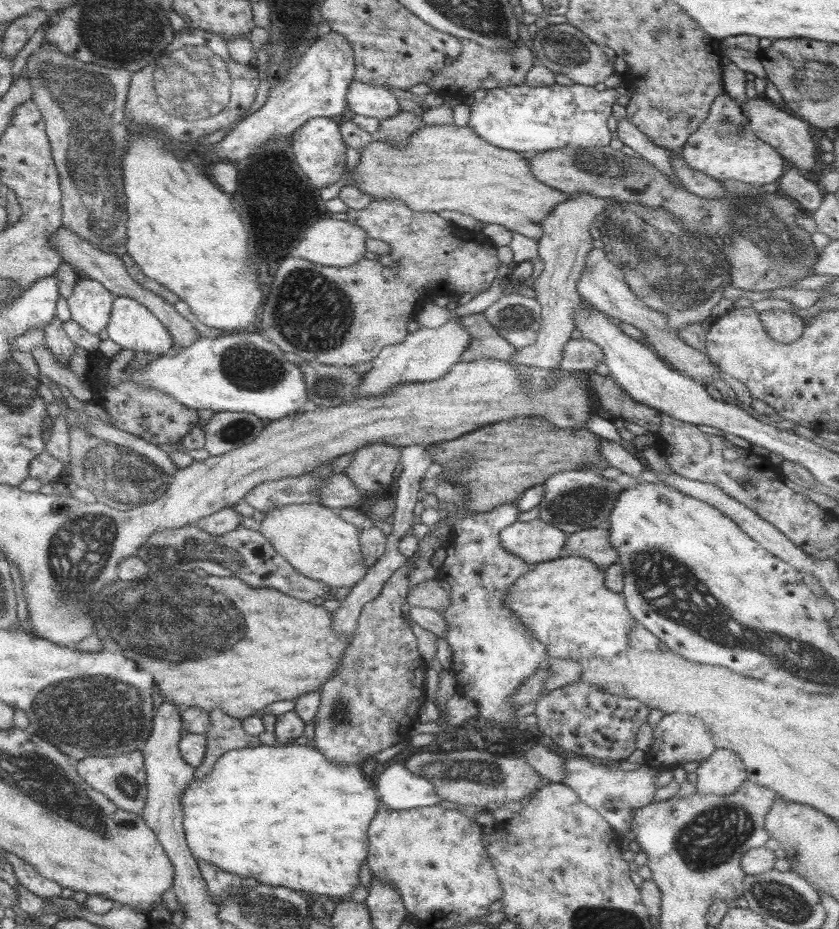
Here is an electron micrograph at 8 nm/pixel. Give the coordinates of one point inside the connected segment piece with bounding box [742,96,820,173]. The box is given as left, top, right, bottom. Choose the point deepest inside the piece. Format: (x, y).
(790, 136)

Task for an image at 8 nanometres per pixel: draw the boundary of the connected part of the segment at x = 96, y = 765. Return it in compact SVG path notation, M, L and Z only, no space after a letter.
M124 752L116 756L87 756L74 761L77 773L92 788L105 794L118 808L128 812L141 814L147 797L147 772L144 766L143 752Z

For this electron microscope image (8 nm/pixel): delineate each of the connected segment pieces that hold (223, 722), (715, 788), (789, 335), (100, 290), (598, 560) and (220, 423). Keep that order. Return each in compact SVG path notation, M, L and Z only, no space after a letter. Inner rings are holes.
M213 708L209 712L210 726L205 732L207 737L206 752L203 761L195 768L194 778L200 780L203 776L208 776L213 771L214 763L225 753L234 749L250 748L255 745L257 739L246 734L242 721L226 714L223 710Z
M715 748L695 772L697 792L703 795L731 795L747 779L747 769L739 755L723 748Z
M780 309L758 313L764 330L778 342L790 344L802 336L805 325L802 318Z
M78 278L74 292L67 298L71 319L88 332L98 335L107 327L115 295L97 280Z
M587 529L567 534L561 557L579 556L590 560L599 569L618 562L619 556L608 540L608 529Z
M215 412L204 423L205 445L211 456L221 456L252 442L266 421L248 412Z

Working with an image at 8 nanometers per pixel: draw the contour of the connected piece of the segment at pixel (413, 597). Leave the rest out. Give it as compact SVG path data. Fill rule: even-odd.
M438 578L430 579L414 586L407 595L411 606L442 610L446 612L452 604L452 592L448 593L438 585Z

